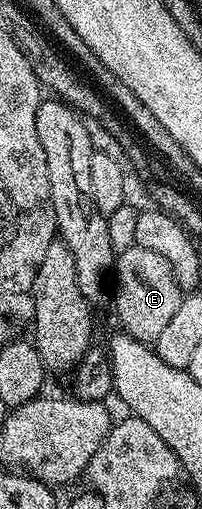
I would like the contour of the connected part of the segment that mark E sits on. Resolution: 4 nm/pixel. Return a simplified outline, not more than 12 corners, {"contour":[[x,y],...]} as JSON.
{"contour":[[131,245],[114,261],[119,328],[154,343],[178,312],[170,263]]}

